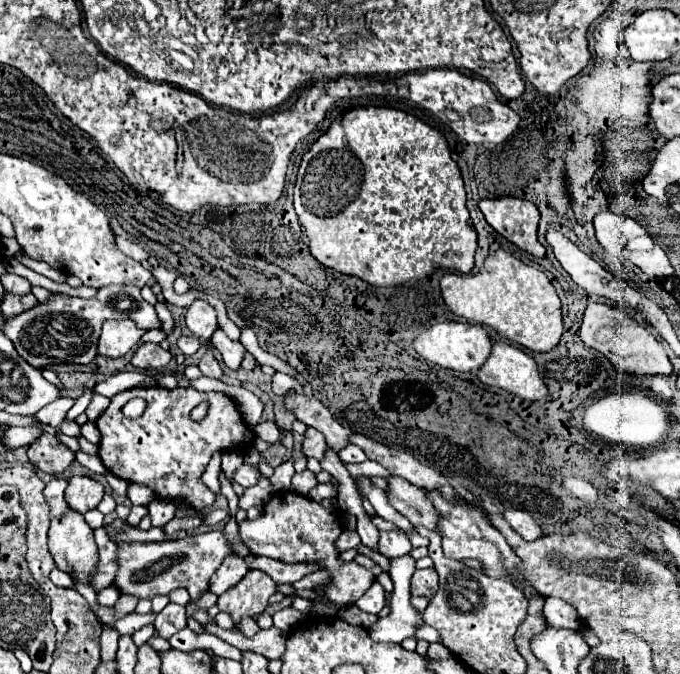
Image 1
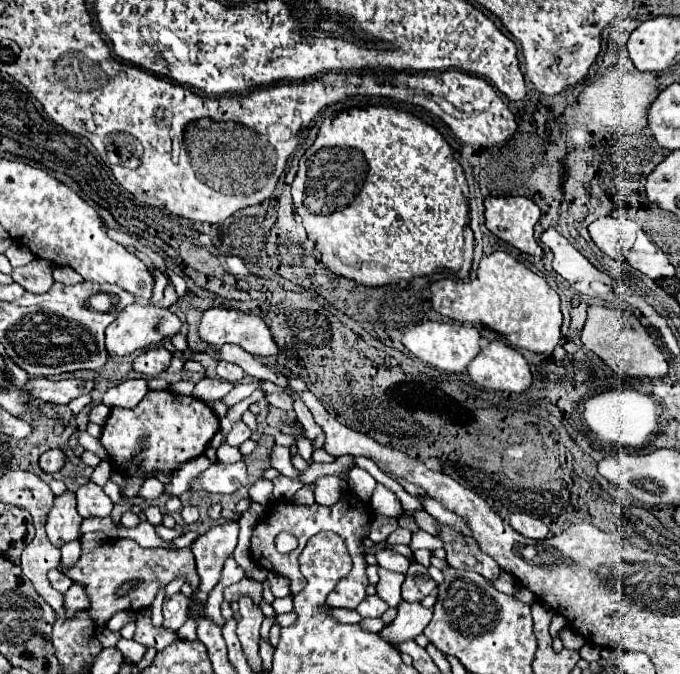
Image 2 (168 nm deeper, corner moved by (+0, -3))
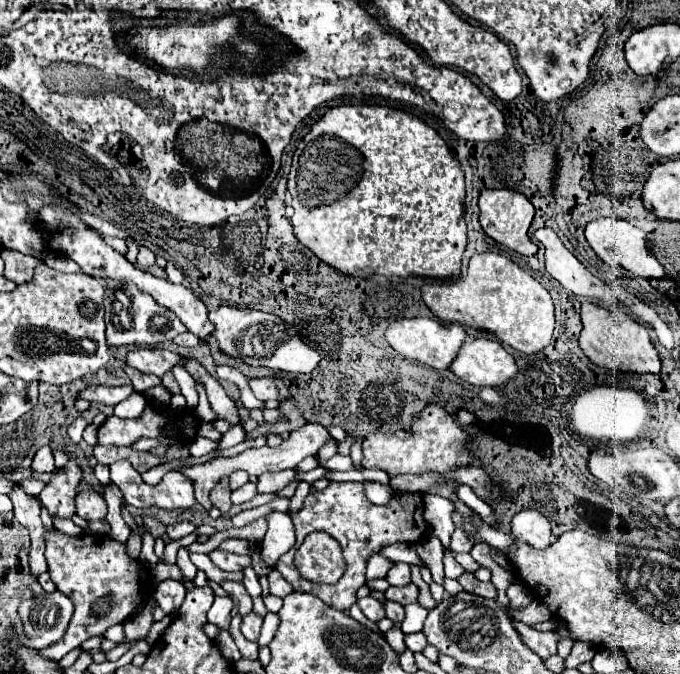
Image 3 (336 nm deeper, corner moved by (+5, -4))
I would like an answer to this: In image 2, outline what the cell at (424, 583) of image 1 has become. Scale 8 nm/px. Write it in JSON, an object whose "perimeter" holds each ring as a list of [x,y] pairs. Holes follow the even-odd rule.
{"perimeter":[[[414,561],[402,583],[402,599],[404,601],[422,601],[426,595],[432,593],[432,589],[436,589],[436,583],[428,575],[428,569]]]}

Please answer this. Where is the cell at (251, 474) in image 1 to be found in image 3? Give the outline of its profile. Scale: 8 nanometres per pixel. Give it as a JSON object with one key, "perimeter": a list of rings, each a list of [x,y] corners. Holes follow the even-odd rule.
{"perimeter":[[[129,460],[113,462],[109,468],[111,468],[111,482],[119,486],[119,490],[125,496],[125,502],[135,508],[159,506],[175,510],[175,508],[191,508],[195,504],[195,486],[181,472],[169,472],[157,486],[149,486],[147,482],[143,482],[143,478],[131,466]]]}

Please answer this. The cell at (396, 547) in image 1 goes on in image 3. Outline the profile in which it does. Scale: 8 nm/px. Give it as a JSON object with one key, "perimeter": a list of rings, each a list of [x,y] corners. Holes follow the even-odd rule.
{"perimeter":[[[395,562],[391,566],[391,570],[387,572],[387,582],[391,586],[405,586],[411,582],[409,578],[409,564],[403,564],[403,562]]]}

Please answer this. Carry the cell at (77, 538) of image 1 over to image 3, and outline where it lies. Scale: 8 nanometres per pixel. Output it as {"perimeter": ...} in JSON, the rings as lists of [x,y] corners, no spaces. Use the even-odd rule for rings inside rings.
{"perimeter":[[[69,460],[61,472],[53,474],[45,490],[39,494],[39,500],[47,508],[49,516],[73,518],[79,480],[81,480],[81,468],[77,466],[75,460]]]}

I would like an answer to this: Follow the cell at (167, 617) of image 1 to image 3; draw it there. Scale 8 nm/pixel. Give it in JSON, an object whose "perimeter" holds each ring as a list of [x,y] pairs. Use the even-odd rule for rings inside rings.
{"perimeter":[[[165,580],[155,584],[155,592],[153,598],[157,600],[157,604],[161,606],[161,610],[165,614],[171,614],[173,610],[181,608],[183,598],[185,598],[185,586],[179,580]]]}

